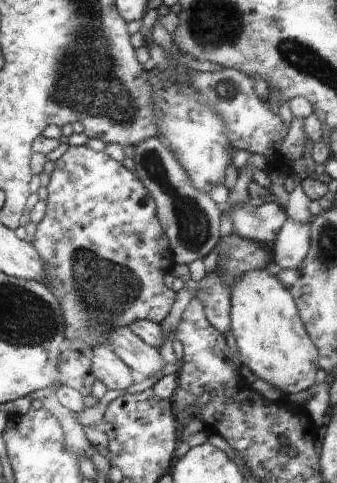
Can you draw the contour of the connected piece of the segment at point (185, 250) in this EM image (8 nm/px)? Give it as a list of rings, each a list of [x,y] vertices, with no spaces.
[[[156,136],[147,137],[140,144],[136,144],[134,146],[133,160],[135,161],[135,172],[139,173],[139,178],[156,201],[157,217],[162,221],[170,244],[173,245],[178,263],[186,263],[189,266],[193,261],[203,260],[219,242],[222,207],[214,202],[210,198],[210,195],[202,193],[192,185],[190,178],[186,175],[185,169],[180,167],[179,161],[175,158],[171,149],[164,145],[160,138]]]

